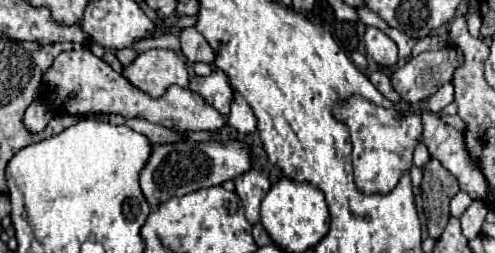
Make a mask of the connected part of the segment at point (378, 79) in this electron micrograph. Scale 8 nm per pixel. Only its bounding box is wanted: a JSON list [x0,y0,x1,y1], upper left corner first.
[368,72,400,104]

